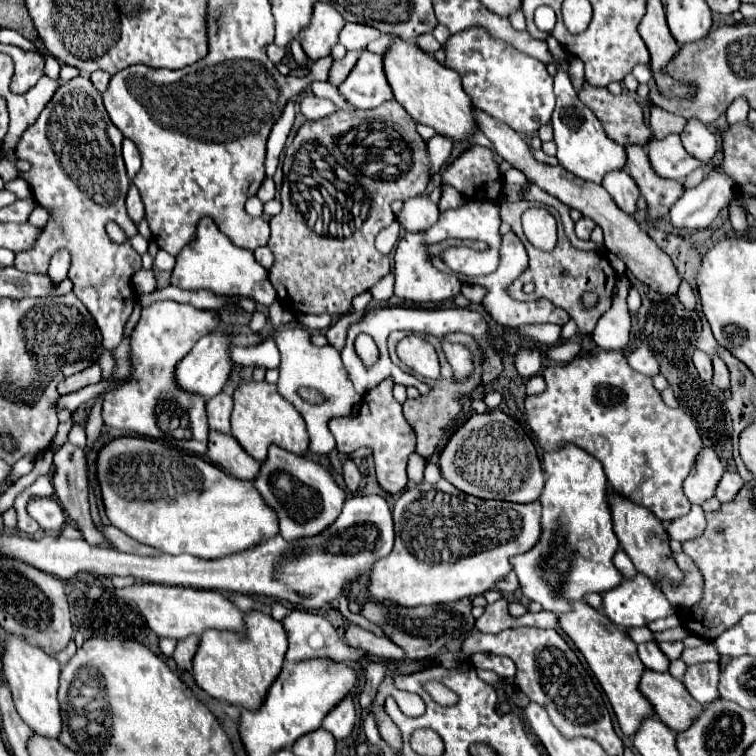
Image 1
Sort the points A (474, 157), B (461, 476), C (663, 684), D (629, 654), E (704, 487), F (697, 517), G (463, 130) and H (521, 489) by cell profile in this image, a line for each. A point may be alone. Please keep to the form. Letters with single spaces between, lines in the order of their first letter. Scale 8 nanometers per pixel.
A
B H
C
D
E
F
G

